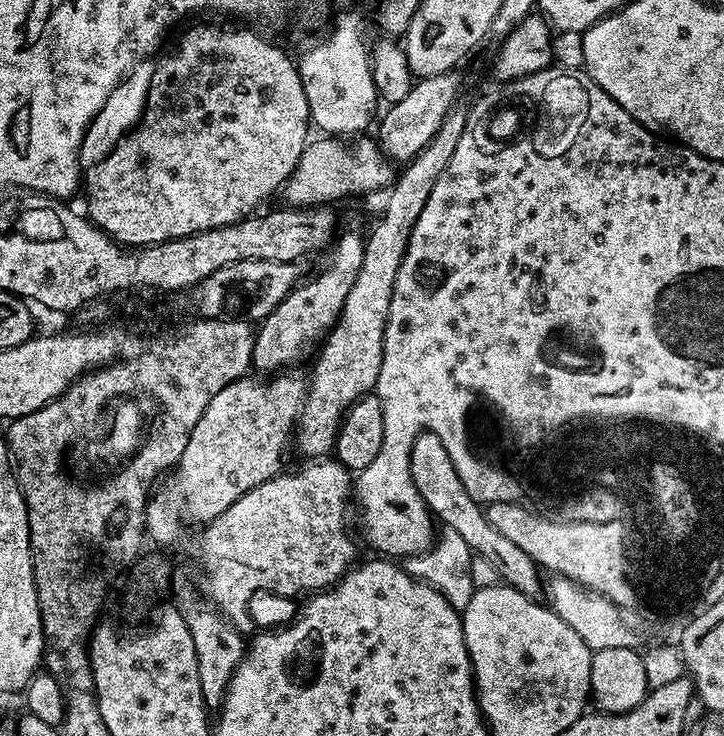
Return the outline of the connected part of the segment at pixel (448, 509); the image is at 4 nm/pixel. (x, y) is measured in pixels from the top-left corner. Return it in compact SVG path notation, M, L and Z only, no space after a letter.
M424 432L418 436L414 446L411 447L410 472L415 488L426 502L433 517L439 523L441 521L443 527L450 528L461 535L475 555L486 558L494 566L497 577L503 583L532 599L537 599L539 592L541 595L544 582L543 579L540 580L542 574L539 565L534 563L524 550L515 546L514 542L499 534L494 526L490 526L487 513L461 482L461 476L450 460L450 454L447 453L440 436L433 432Z

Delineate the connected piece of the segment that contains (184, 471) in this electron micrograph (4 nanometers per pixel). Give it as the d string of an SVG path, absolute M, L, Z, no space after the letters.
M292 374L256 378L260 380L241 378L230 382L230 386L218 390L218 394L214 394L214 398L210 400L210 406L202 410L202 418L198 418L198 426L190 430L190 442L186 442L186 450L182 450L182 458L174 469L180 500L194 519L207 522L218 518L218 514L230 510L230 506L234 506L234 502L238 502L242 494L254 490L254 486L262 486L262 482L281 475L285 467L284 455L288 452L288 444L290 448L293 443L296 421L304 409L306 395L305 377L288 375Z

